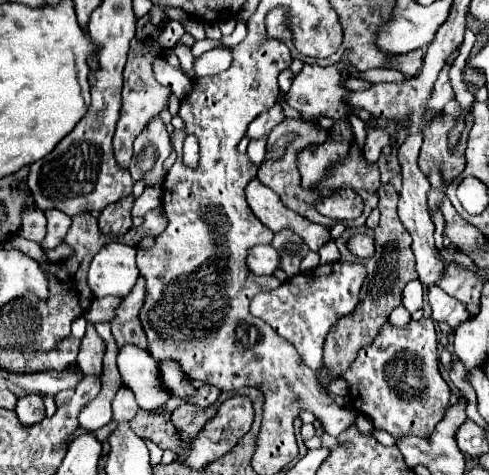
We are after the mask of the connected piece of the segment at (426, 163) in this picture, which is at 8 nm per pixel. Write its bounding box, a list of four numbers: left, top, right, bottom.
[419,114,473,190]

